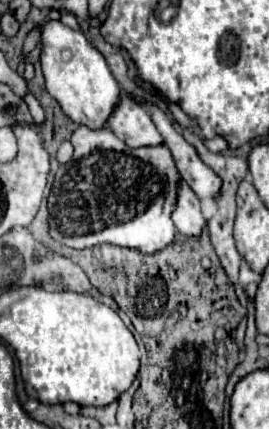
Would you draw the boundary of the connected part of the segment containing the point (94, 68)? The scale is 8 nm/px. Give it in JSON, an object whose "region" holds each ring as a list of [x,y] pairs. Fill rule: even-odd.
{"region":[[[50,21],[44,31],[42,31],[42,55],[40,55],[40,63],[44,69],[44,77],[46,77],[46,89],[48,93],[60,103],[62,111],[76,123],[76,125],[86,125],[90,129],[102,129],[110,115],[114,113],[118,101],[120,101],[120,85],[114,79],[114,75],[110,73],[110,67],[106,63],[106,59],[96,51],[96,47],[92,47],[88,43],[88,39],[84,37],[82,31],[74,31],[70,27],[66,27],[60,21]]]}

